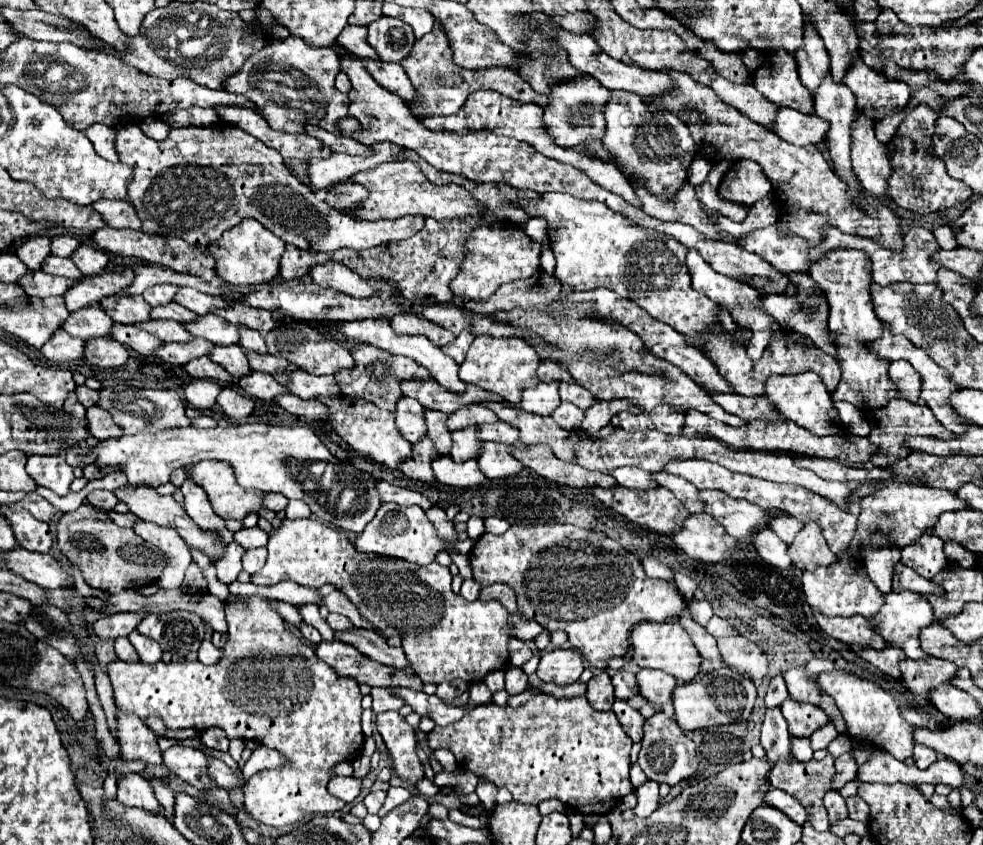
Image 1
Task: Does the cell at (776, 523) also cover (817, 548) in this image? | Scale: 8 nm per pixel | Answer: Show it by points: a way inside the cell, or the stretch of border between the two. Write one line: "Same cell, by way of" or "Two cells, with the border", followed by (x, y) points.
Two cells, with the border (788, 545), (791, 544), (791, 542), (793, 542), (794, 537), (803, 529), (804, 523)

